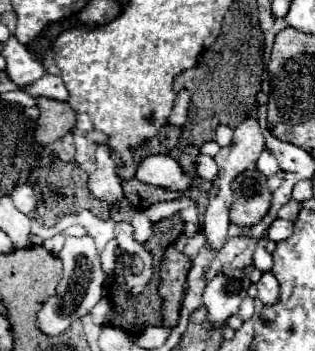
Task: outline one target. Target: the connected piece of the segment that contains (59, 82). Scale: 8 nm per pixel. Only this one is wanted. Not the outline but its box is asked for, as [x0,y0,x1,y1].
[23,73,69,101]

